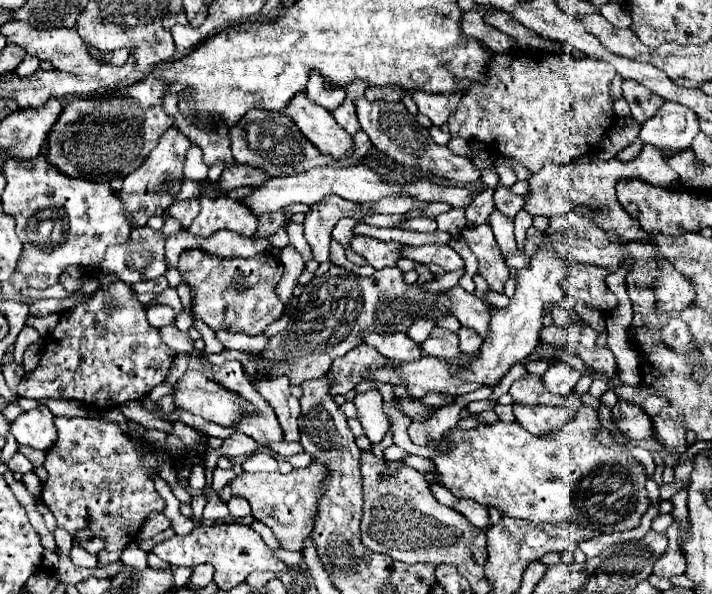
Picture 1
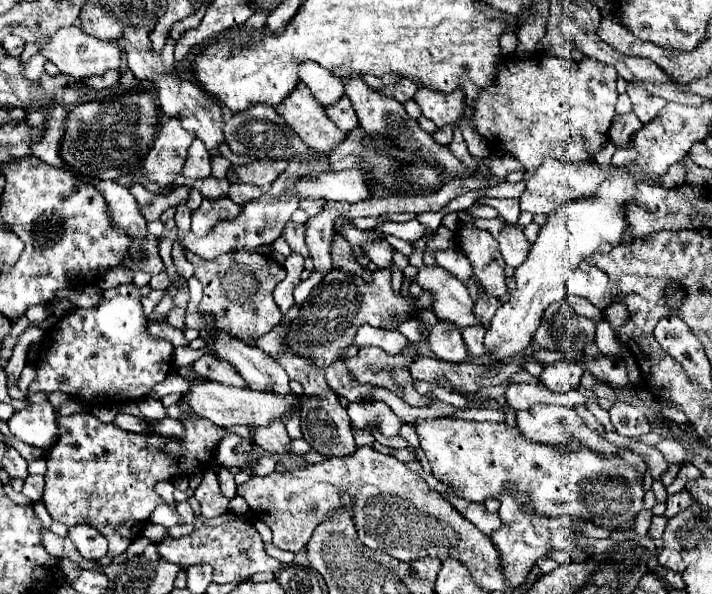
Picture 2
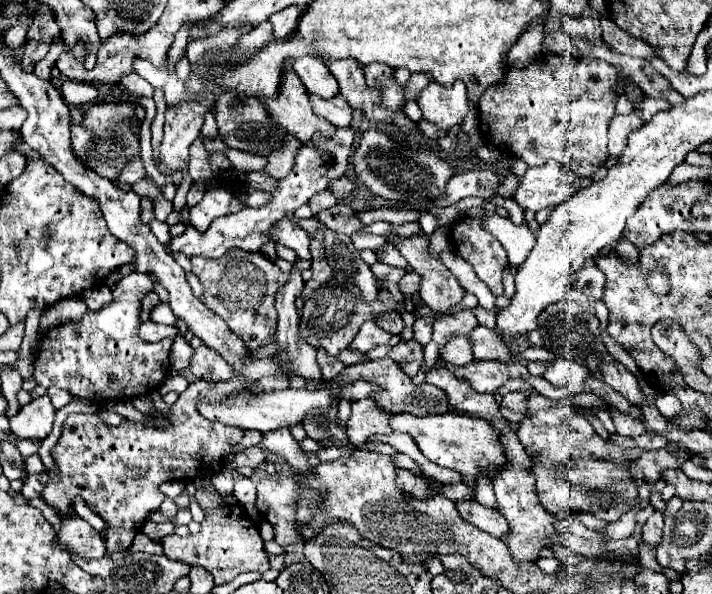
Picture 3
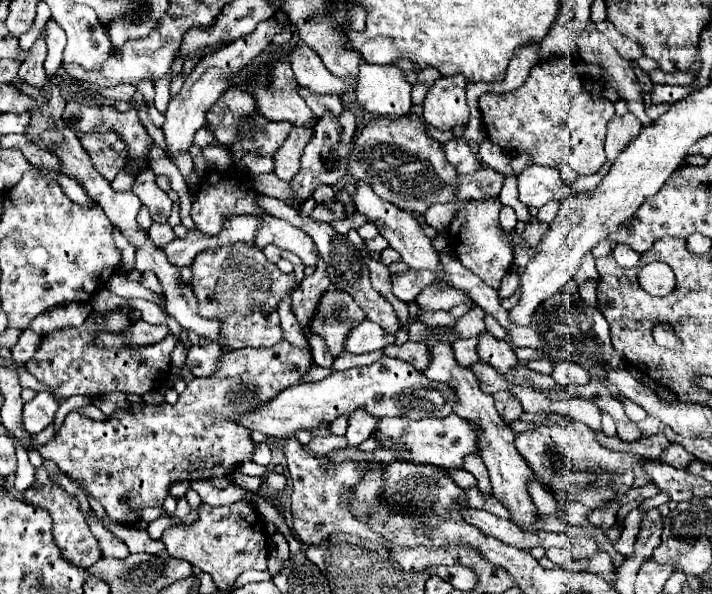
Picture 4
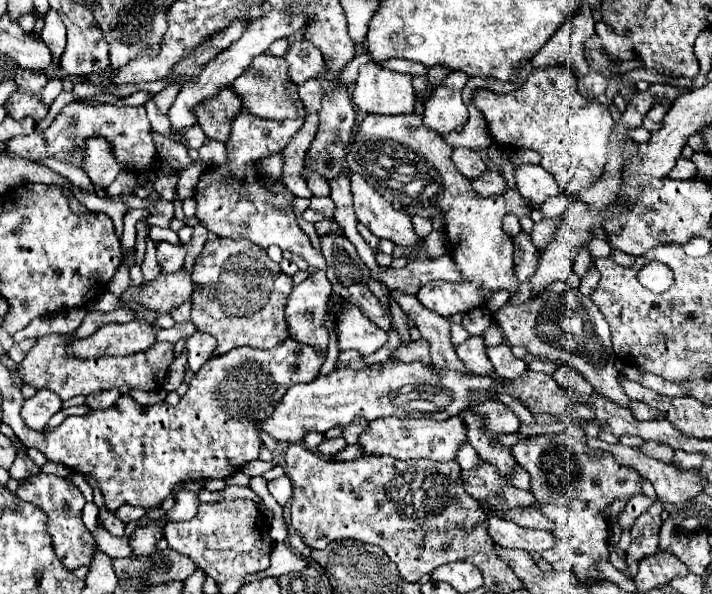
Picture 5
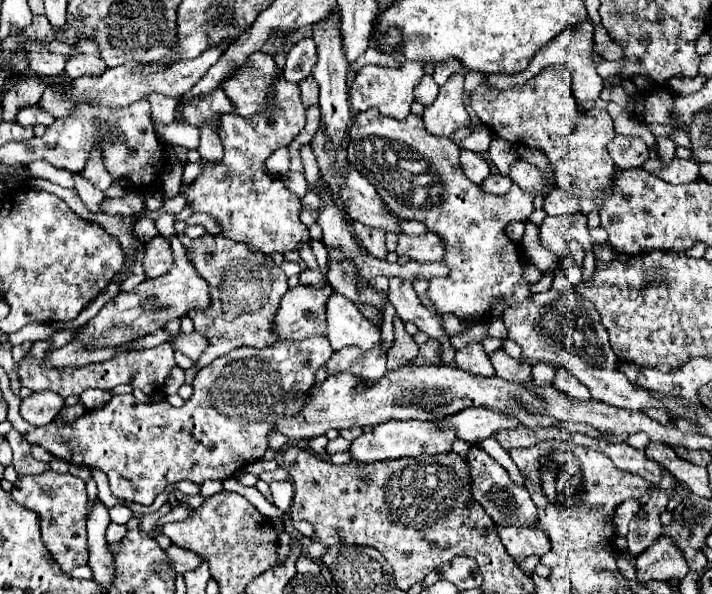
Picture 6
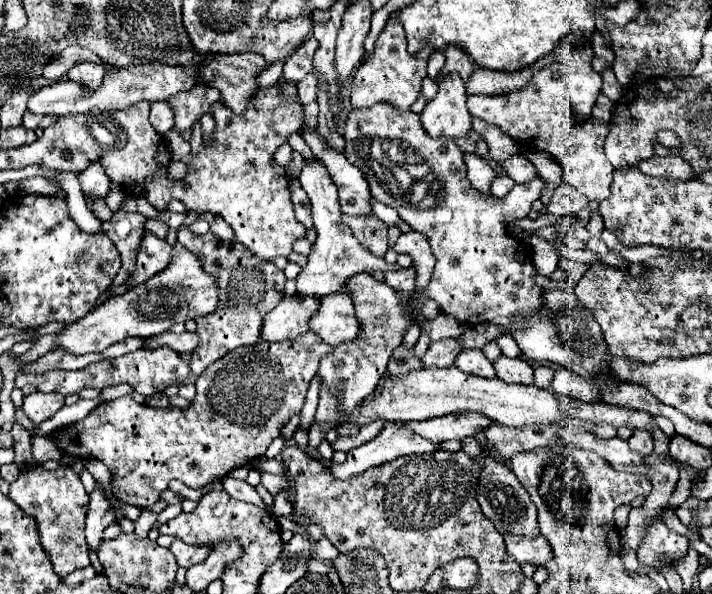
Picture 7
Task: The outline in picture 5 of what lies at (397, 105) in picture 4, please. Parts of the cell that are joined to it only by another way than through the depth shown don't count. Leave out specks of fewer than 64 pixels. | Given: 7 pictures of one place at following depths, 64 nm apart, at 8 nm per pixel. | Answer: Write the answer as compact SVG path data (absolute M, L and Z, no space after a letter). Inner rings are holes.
M376 63L362 65L352 88L352 102L362 112L410 114L416 104L412 74L384 70Z

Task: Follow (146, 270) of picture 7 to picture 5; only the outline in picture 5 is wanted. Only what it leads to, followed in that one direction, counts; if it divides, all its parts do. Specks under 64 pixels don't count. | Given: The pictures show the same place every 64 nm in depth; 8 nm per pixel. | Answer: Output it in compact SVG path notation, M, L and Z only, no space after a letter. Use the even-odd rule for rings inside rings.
M156 242L156 262L162 274L176 272L176 268L184 266L184 246L172 246L168 242Z

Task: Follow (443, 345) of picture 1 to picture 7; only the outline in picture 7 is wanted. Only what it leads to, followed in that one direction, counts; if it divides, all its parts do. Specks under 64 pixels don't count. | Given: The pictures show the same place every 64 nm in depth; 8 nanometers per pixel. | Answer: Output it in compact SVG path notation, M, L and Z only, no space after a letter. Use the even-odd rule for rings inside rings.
M464 350L458 358L456 358L456 366L462 372L474 374L474 376L482 376L482 378L492 378L496 376L492 362L482 354L482 350Z

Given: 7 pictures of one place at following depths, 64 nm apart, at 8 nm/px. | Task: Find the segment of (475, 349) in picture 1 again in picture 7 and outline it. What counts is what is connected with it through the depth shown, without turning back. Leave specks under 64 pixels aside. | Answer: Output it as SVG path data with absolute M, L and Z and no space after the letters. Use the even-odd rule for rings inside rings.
M500 356L494 368L496 376L508 384L534 384L534 368L524 358Z

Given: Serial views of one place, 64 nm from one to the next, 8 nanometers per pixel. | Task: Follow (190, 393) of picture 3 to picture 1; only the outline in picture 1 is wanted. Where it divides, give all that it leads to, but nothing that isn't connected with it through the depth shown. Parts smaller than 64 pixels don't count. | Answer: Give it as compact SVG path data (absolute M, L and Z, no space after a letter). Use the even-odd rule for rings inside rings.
M56 418L54 420L54 424L56 424L56 430L58 430L58 440L56 440L56 444L46 452L46 462L44 462L44 468L48 470L48 480L46 480L46 484L44 484L44 490L42 490L42 500L44 500L44 504L48 506L48 510L54 514L54 518L56 518L56 522L58 522L58 526L60 528L64 528L64 530L68 530L70 534L74 534L76 530L80 530L80 528L90 528L96 536L100 536L100 538L104 538L106 540L106 548L104 548L104 552L100 552L100 556L98 556L98 560L100 560L100 564L102 566L106 566L106 564L110 564L110 562L114 562L114 560L118 560L120 558L120 554L122 554L122 550L134 540L134 538L138 538L138 534L140 534L140 528L142 528L142 524L144 524L144 520L148 518L148 514L150 512L160 512L162 508L164 508L164 502L162 502L162 498L156 494L156 490L154 490L154 478L160 474L160 470L158 470L158 466L160 466L160 462L162 460L174 460L174 464L178 464L178 462L188 462L188 454L192 454L190 450L184 454L184 456L174 456L172 458L172 454L166 450L166 448L158 448L158 446L150 446L150 442L138 442L138 440L134 440L134 438L130 438L130 436L126 436L122 430L120 430L120 426L118 424L106 424L106 422L102 422L102 420L94 420L94 418Z

